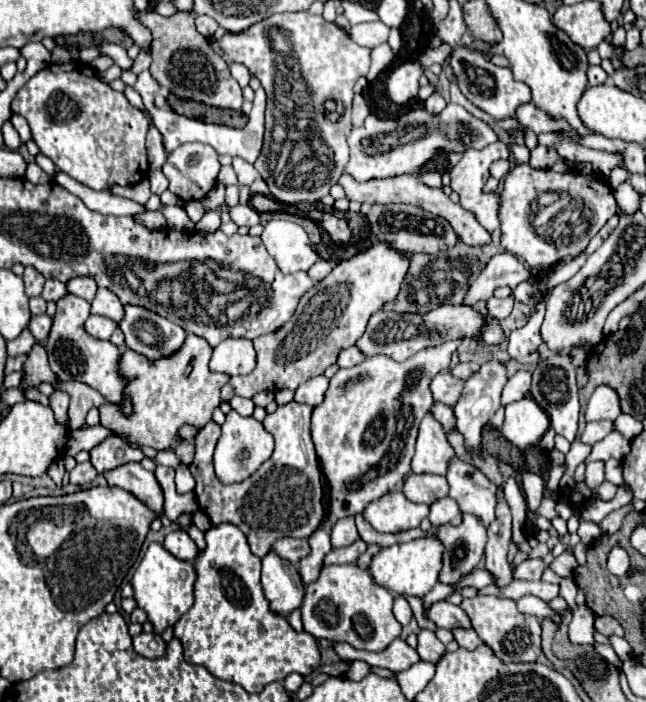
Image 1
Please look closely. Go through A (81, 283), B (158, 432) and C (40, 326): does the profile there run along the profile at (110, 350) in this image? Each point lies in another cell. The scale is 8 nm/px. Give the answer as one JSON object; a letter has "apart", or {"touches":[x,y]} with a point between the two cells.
{"A":{"touches":[79,296]},"B":{"touches":[120,379]},"C":{"touches":[48,330]}}

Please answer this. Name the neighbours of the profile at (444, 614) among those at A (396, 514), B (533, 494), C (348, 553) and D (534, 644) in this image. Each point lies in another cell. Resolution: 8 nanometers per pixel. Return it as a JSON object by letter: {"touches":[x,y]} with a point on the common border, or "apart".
{"A":"apart","B":"apart","C":"apart","D":{"touches":[466,614]}}

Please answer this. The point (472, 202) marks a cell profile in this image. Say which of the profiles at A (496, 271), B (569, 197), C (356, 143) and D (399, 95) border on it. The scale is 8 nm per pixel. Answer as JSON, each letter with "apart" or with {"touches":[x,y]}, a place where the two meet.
{"A":"apart","B":{"touches":[498,210]},"C":{"touches":[479,149]},"D":"apart"}

